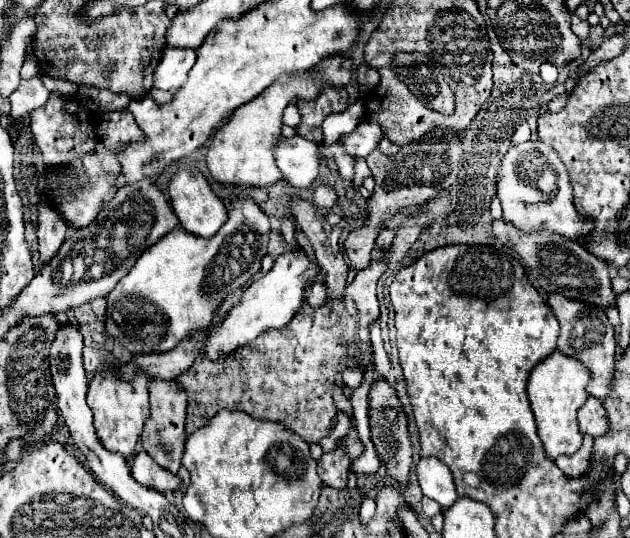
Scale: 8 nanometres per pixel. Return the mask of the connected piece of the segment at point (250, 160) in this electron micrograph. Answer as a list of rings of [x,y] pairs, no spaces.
[[[332,56],[322,60],[312,72],[306,72],[304,76],[298,76],[296,80],[280,80],[280,84],[272,84],[272,88],[266,88],[256,100],[240,106],[232,118],[214,134],[212,144],[208,148],[208,168],[212,172],[212,178],[220,184],[230,186],[268,186],[276,180],[282,180],[282,174],[274,162],[272,146],[276,144],[282,128],[282,112],[290,102],[296,102],[298,98],[316,98],[320,84],[334,84],[334,86],[346,86],[350,82],[350,66],[352,62],[342,56]]]

